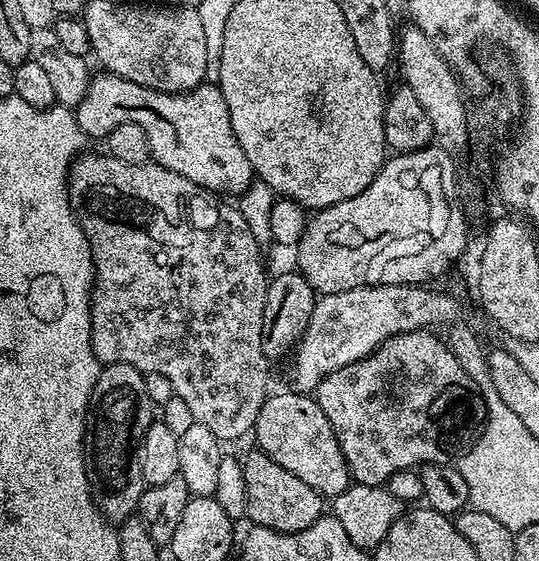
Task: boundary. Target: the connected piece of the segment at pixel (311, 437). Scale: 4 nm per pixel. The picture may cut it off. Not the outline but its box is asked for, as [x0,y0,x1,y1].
[255,390,350,498]

